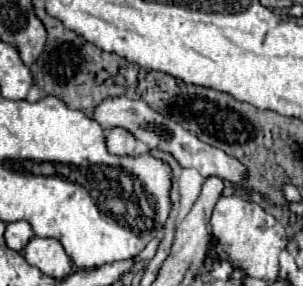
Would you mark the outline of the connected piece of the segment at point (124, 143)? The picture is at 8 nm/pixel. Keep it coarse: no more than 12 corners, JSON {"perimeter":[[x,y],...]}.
{"perimeter":[[125,128],[105,130],[107,150],[133,154],[137,138]]}

